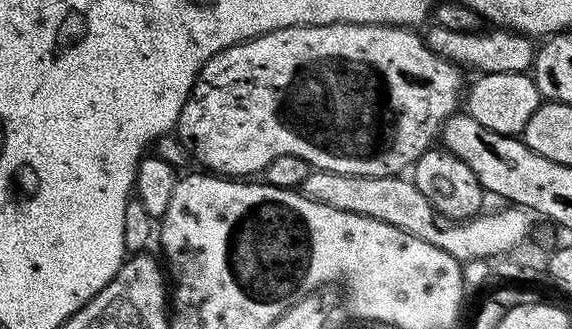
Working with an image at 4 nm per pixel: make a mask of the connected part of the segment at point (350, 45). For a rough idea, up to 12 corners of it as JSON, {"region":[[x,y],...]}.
{"region":[[395,24],[212,56],[177,119],[210,173],[400,176],[463,100]]}

